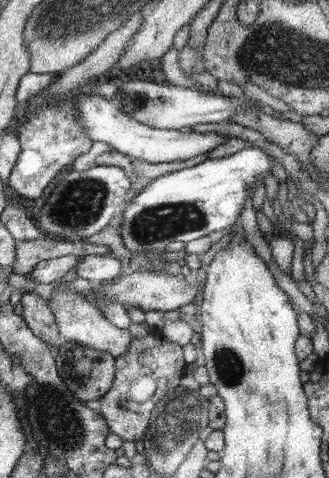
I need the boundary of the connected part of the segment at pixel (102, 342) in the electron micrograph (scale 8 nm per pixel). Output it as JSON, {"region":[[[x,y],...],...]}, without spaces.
{"region":[[[64,288],[64,290],[53,292],[47,303],[50,311],[54,313],[58,333],[60,333],[63,340],[74,341],[74,343],[77,342],[80,345],[110,353],[115,358],[122,356],[130,348],[134,338],[129,331],[118,329],[116,325],[112,325],[96,306],[88,302],[86,294]]]}

